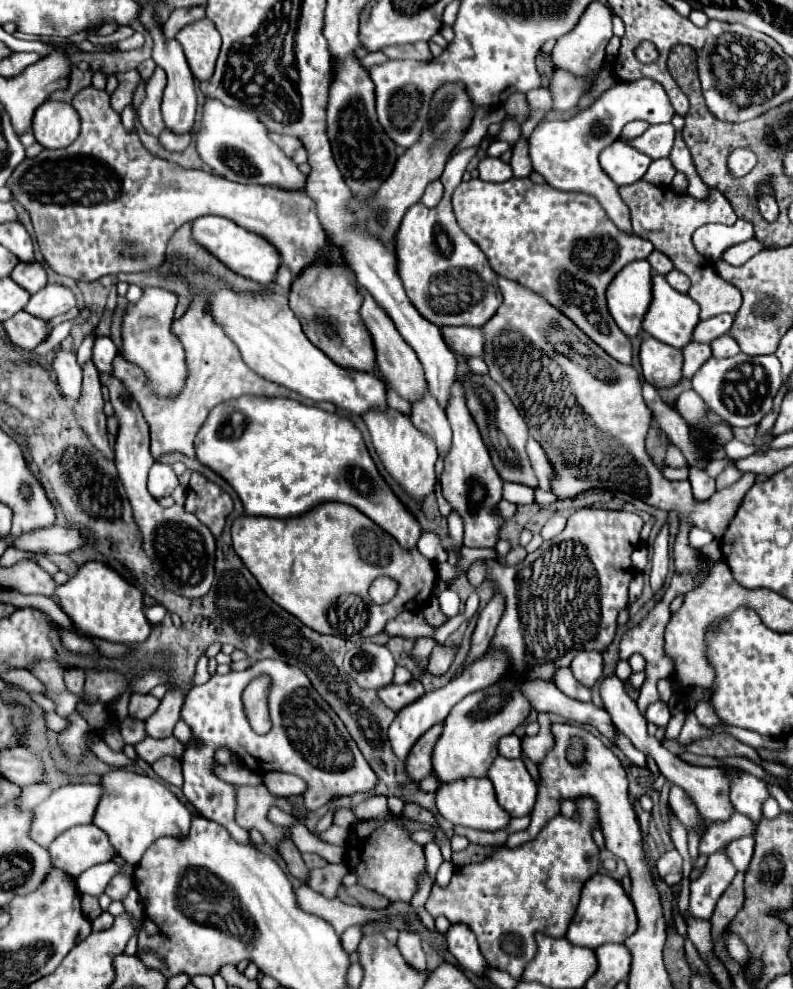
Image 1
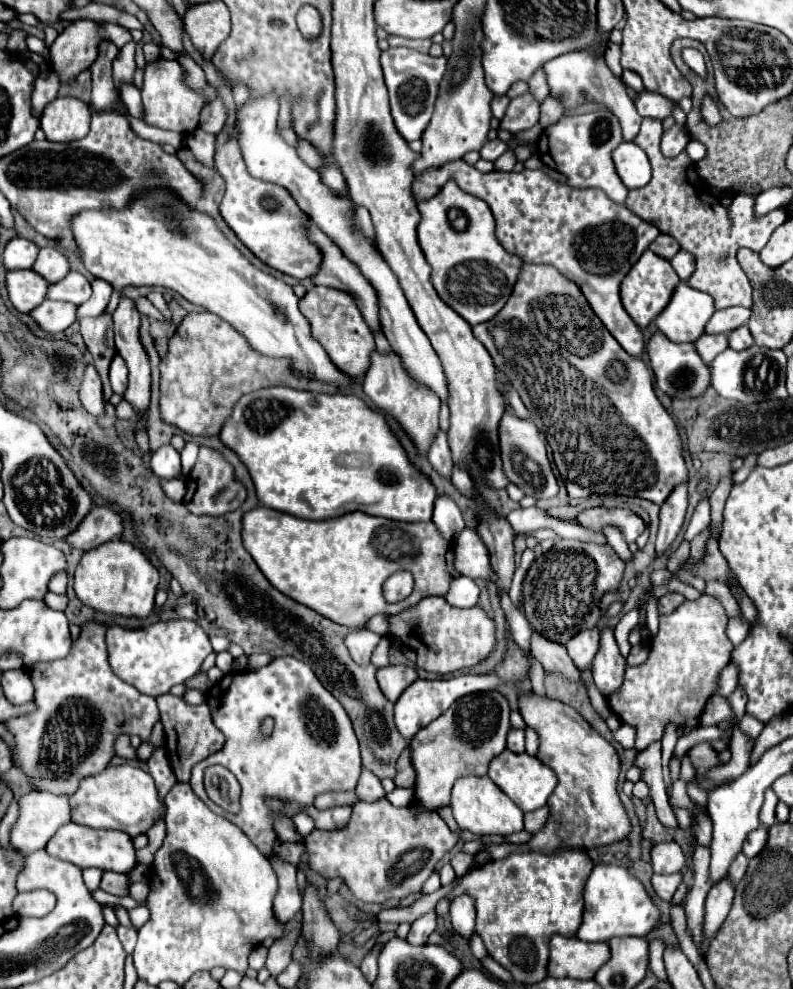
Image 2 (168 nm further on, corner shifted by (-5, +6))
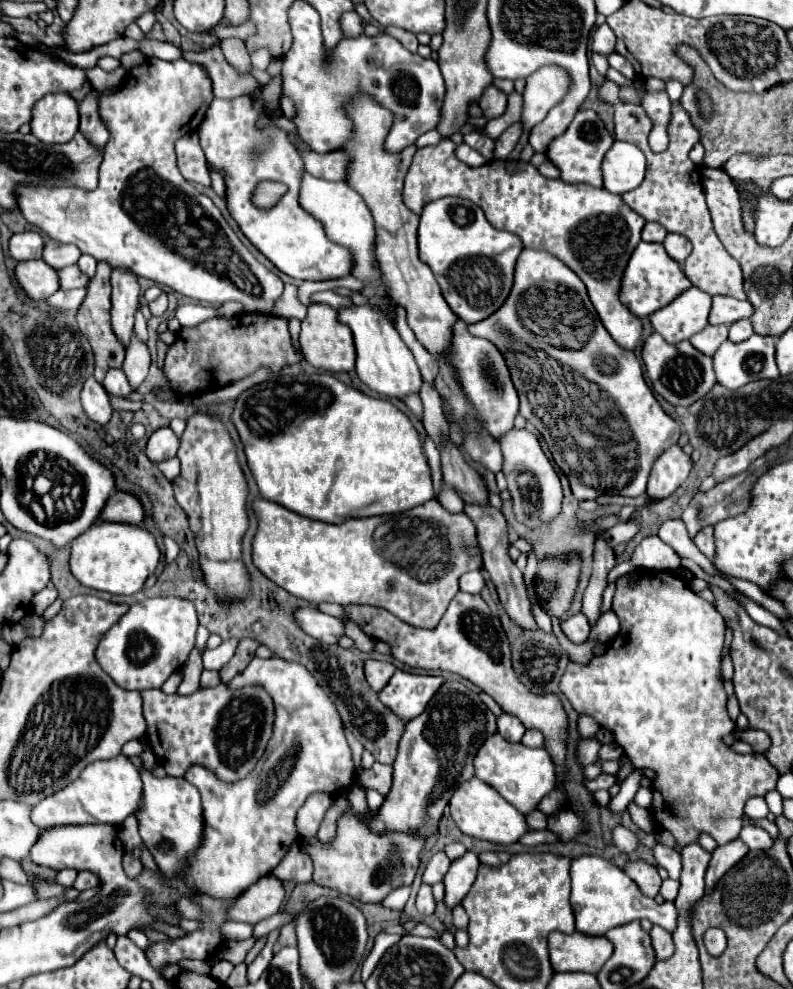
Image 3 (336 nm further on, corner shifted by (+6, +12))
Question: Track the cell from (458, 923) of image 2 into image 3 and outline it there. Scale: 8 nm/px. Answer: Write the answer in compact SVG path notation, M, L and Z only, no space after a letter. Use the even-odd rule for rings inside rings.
M466 853L464 857L452 861L450 871L444 877L444 905L448 909L454 909L456 905L462 903L462 899L466 897L466 893L470 891L474 879L476 879L476 871L478 871L478 857L474 853Z

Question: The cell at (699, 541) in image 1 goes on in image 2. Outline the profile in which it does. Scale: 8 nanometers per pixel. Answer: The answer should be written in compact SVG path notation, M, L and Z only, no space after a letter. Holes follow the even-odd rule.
M683 541L683 543L669 555L669 559L667 559L667 569L669 569L671 573L677 573L679 567L687 561L687 557L689 557L689 543Z

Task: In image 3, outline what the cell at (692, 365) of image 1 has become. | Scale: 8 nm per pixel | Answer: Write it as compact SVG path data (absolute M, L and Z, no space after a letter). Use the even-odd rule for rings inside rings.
M706 325L700 333L696 333L690 343L702 351L704 355L714 355L716 349L728 339L728 327L726 325Z

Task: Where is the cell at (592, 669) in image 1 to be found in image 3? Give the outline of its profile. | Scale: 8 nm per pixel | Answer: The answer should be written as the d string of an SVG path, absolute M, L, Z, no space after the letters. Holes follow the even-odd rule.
M578 613L578 615L572 615L564 621L560 621L560 629L572 643L584 643L590 635L590 625L588 625L584 613Z

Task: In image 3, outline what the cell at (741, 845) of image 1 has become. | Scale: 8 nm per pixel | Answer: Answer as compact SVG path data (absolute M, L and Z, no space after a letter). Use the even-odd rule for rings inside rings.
M744 825L740 839L748 845L748 849L768 849L772 845L772 837L764 829L754 825Z

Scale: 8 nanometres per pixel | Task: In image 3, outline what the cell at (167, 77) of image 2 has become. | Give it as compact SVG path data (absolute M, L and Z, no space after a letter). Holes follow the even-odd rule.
M146 59L142 65L128 71L126 81L114 95L100 99L100 117L110 129L110 141L104 149L98 187L94 191L78 187L50 189L44 185L22 187L18 189L18 209L26 221L40 227L50 239L76 245L80 253L92 255L96 261L104 261L112 269L128 269L130 273L136 273L136 277L168 285L176 293L196 301L212 305L236 301L242 303L246 313L274 315L274 305L284 291L284 283L252 257L228 227L218 207L206 195L200 195L176 167L174 141L198 127L198 111L202 121L210 103L212 83L200 65L184 59Z

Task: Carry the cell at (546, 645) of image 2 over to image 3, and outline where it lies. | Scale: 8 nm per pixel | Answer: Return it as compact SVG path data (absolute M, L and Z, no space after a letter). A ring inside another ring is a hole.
M464 505L464 513L472 519L472 523L476 525L476 533L478 533L478 541L482 547L482 559L484 559L484 569L490 573L490 579L498 591L500 603L504 607L504 611L510 615L510 619L520 627L520 629L540 629L534 621L534 613L530 607L530 599L528 599L528 591L526 591L526 583L522 577L522 571L514 565L514 561L508 555L508 533L506 533L506 519L504 515L494 509L494 507L478 507L478 505Z

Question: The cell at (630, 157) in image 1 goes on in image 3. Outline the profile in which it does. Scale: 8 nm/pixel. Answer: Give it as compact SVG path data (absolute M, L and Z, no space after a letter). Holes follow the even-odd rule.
M614 141L602 163L604 189L616 195L636 189L644 179L644 169L646 159L636 145L626 141Z

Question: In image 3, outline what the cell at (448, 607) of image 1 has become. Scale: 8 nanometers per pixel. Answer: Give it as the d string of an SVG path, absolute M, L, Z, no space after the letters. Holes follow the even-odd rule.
M470 571L460 577L460 591L476 595L476 593L480 593L482 587L484 587L484 579L482 579L480 571Z

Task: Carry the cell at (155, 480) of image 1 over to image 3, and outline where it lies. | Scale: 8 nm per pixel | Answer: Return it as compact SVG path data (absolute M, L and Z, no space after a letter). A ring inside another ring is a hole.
M160 427L156 429L150 439L148 439L148 445L146 445L146 457L152 461L152 463L160 463L164 459L170 459L176 455L178 451L178 437L174 435L174 431L170 427Z

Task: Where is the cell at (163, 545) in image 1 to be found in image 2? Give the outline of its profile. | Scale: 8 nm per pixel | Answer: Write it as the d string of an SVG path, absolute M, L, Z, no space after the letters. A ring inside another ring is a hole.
M123 297L113 313L113 323L115 323L115 347L117 353L125 359L127 367L129 367L129 387L125 391L125 399L129 403L133 403L135 413L147 411L149 409L149 399L151 399L151 363L149 363L149 355L145 351L145 347L141 345L141 337L139 337L139 327L141 327L141 315L135 307L135 301L129 297Z

